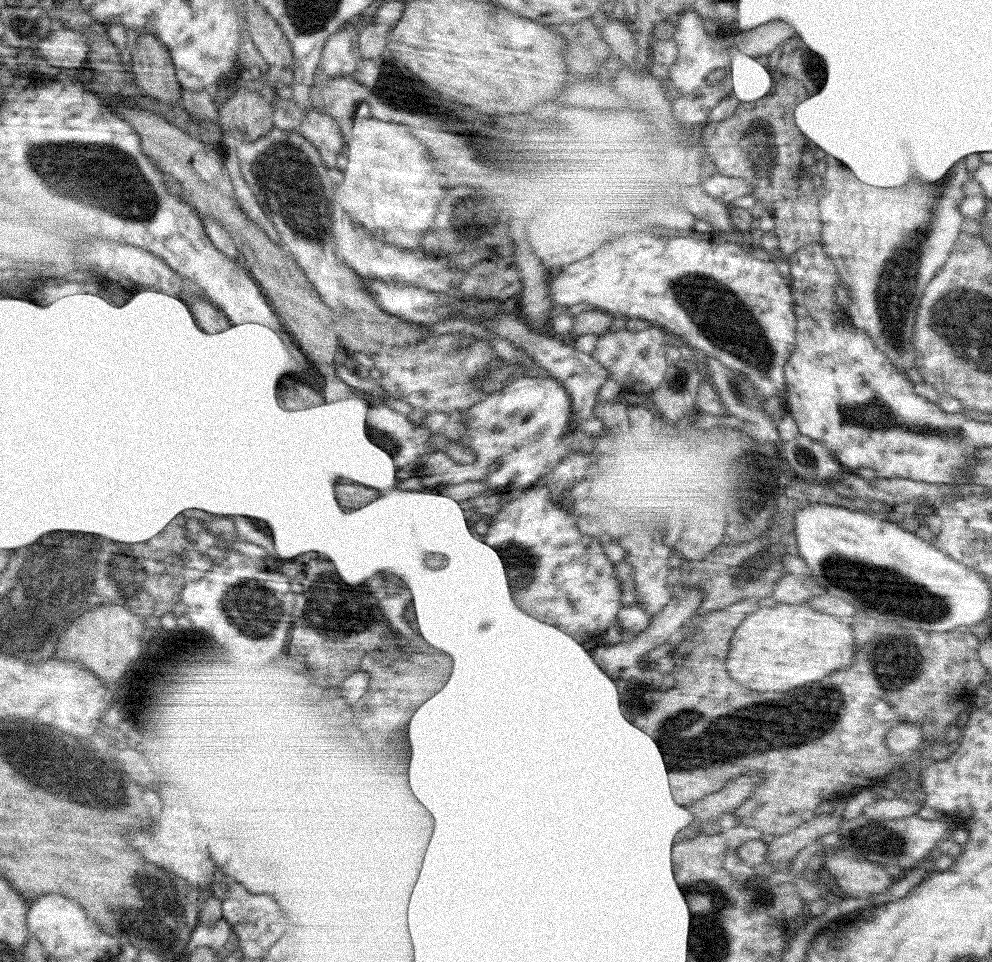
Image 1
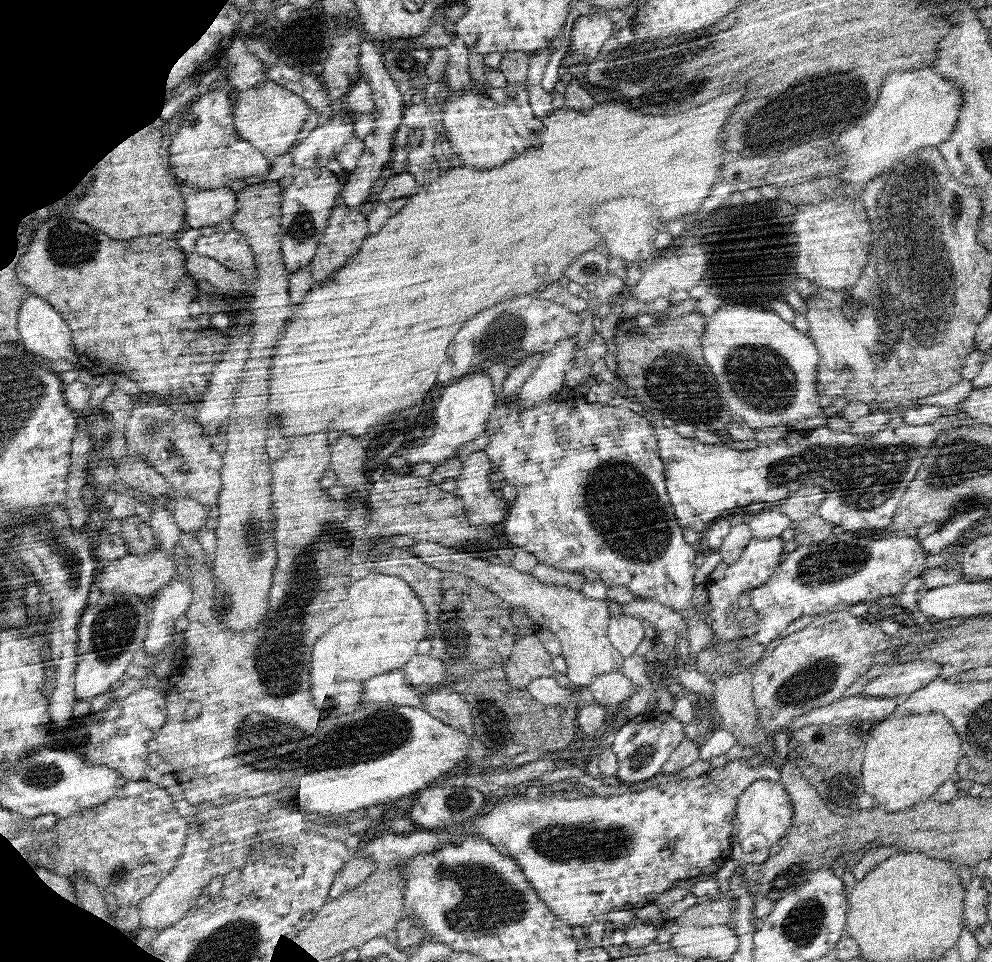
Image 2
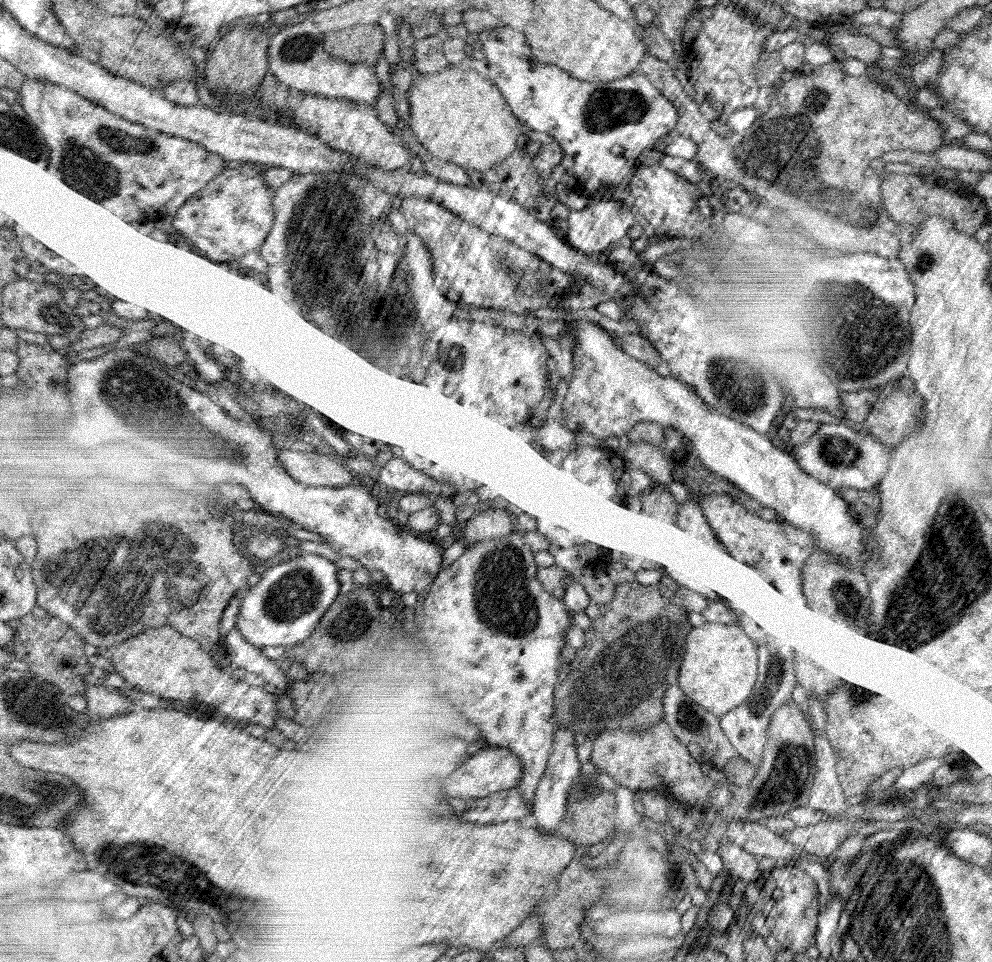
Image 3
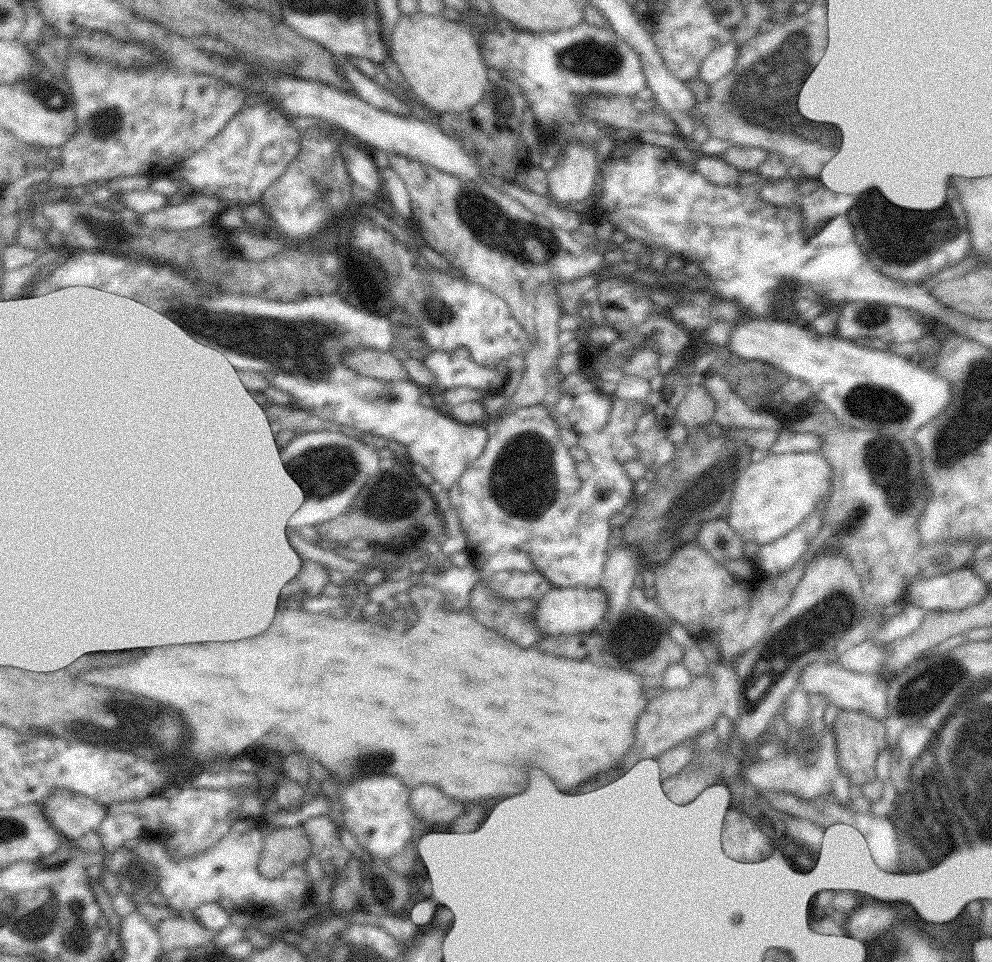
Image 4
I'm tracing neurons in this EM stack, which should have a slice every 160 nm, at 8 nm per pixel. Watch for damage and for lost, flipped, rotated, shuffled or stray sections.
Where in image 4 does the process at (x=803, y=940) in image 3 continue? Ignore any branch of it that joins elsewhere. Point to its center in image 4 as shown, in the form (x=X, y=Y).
(x=858, y=740)

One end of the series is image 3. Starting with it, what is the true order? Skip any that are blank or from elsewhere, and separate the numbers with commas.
3, 4, 2, 1

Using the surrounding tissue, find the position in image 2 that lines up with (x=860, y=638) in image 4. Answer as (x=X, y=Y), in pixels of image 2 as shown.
(x=193, y=607)

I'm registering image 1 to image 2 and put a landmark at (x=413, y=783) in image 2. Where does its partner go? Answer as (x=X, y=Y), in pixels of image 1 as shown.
(x=840, y=511)

